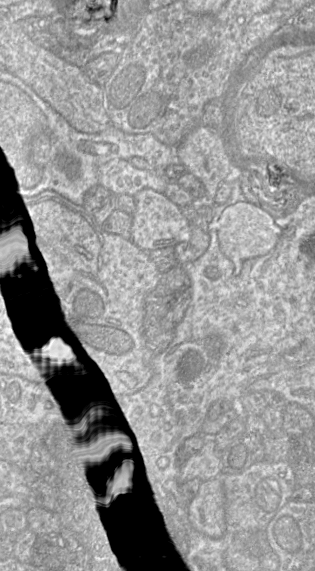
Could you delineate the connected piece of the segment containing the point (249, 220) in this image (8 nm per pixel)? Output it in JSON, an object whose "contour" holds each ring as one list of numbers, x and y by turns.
{"contour":[[237,202,228,208,218,220,218,237,222,253,234,264,234,276,238,275,246,260,270,253,280,238,282,230,267,211,250,202]]}

